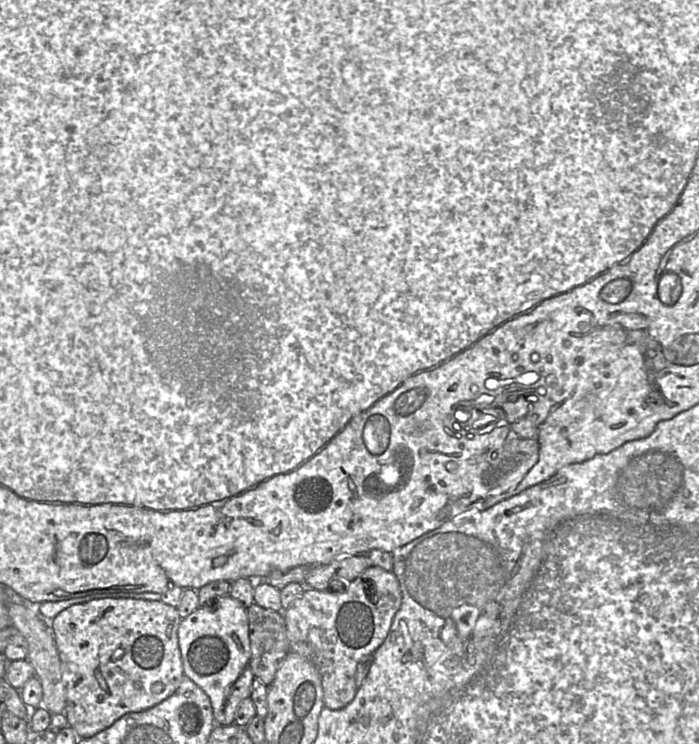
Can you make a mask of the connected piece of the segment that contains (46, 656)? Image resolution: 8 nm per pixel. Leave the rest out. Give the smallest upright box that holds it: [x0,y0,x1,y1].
[8,603,65,714]

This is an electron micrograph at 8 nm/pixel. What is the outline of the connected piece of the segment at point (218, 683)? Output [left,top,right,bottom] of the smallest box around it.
[178,594,251,725]

